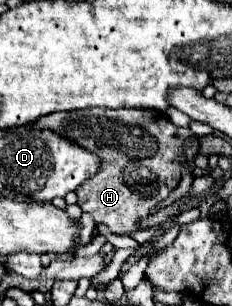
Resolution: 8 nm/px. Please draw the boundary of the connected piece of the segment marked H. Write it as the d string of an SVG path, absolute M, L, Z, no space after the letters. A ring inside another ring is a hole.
M87 108L87 110L75 110L75 112L55 112L49 116L43 116L41 120L35 122L41 130L53 130L59 136L65 136L79 146L95 152L101 160L103 166L99 174L95 174L91 180L83 182L77 188L77 198L79 206L83 212L91 214L95 224L105 224L111 228L115 234L129 234L131 230L137 228L137 218L149 216L149 210L165 200L173 188L177 188L181 180L181 162L187 162L183 156L183 142L191 138L189 128L179 128L175 126L165 112L155 112L155 110L139 110L139 108Z

